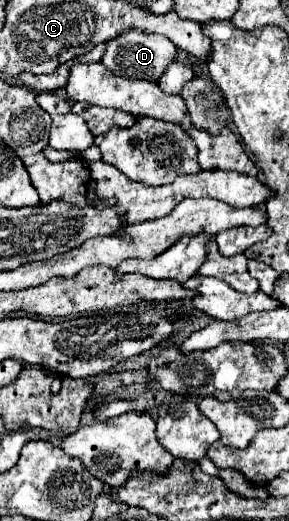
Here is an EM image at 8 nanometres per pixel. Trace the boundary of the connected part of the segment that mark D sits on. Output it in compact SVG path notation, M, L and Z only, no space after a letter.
M131 28L105 44L105 54L103 54L101 62L113 74L127 76L127 78L145 78L145 80L157 82L161 78L161 74L167 70L167 66L175 60L175 54L177 54L177 48L169 42L169 38Z

